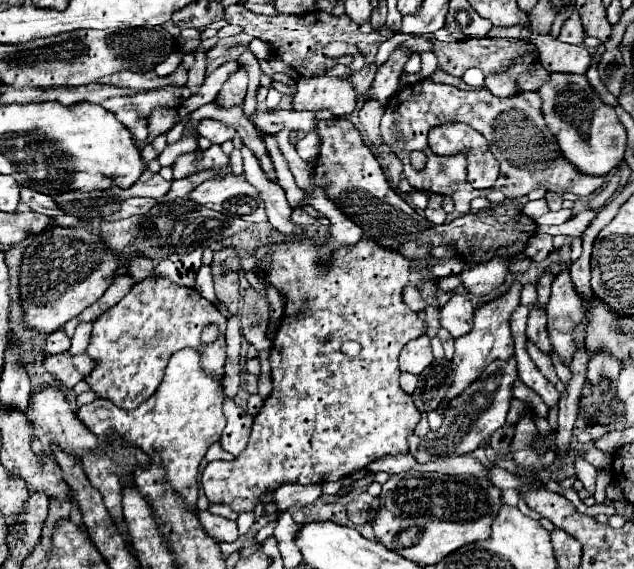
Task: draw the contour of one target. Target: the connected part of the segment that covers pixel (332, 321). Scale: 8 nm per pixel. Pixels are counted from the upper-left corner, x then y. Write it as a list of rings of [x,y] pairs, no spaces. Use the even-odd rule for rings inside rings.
[[[365,236],[361,242],[357,242],[357,246],[343,246],[341,250],[337,250],[337,254],[333,256],[333,262],[329,266],[317,266],[315,258],[317,258],[317,250],[321,246],[315,246],[313,240],[305,238],[303,240],[291,240],[285,244],[277,244],[275,252],[273,252],[273,260],[271,266],[265,274],[267,282],[273,284],[277,290],[281,290],[287,298],[285,304],[285,316],[281,320],[281,326],[273,338],[273,352],[271,352],[271,378],[273,378],[273,392],[271,396],[265,400],[261,412],[255,416],[253,422],[253,432],[251,432],[251,440],[247,444],[247,448],[233,458],[231,462],[209,462],[207,468],[203,470],[201,476],[201,484],[203,490],[209,498],[211,504],[227,504],[231,510],[235,510],[237,514],[241,512],[253,512],[255,506],[259,504],[259,496],[267,494],[267,492],[275,492],[279,486],[283,484],[325,484],[325,482],[335,482],[341,480],[345,476],[351,476],[357,470],[367,468],[373,460],[383,458],[383,456],[393,456],[393,454],[407,454],[407,436],[413,434],[415,426],[419,424],[421,414],[417,412],[417,408],[413,406],[413,400],[409,394],[405,394],[399,386],[399,366],[397,366],[397,356],[401,352],[401,348],[409,342],[415,340],[419,336],[427,334],[427,322],[419,320],[419,316],[415,312],[411,312],[403,300],[401,300],[401,292],[403,286],[409,282],[409,260],[405,256],[401,256],[395,250],[383,248],[379,246],[371,236]],[[345,340],[355,340],[361,344],[361,354],[355,358],[347,358],[339,348]]]

